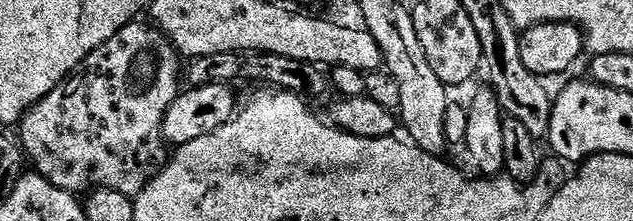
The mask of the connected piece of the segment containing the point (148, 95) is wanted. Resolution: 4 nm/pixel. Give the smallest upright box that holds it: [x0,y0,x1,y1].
[18,21,182,197]

